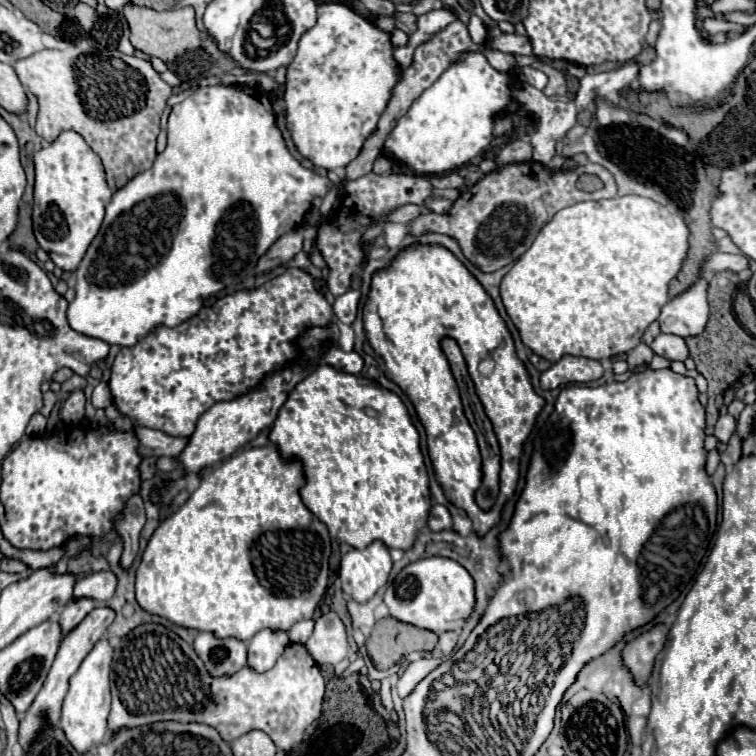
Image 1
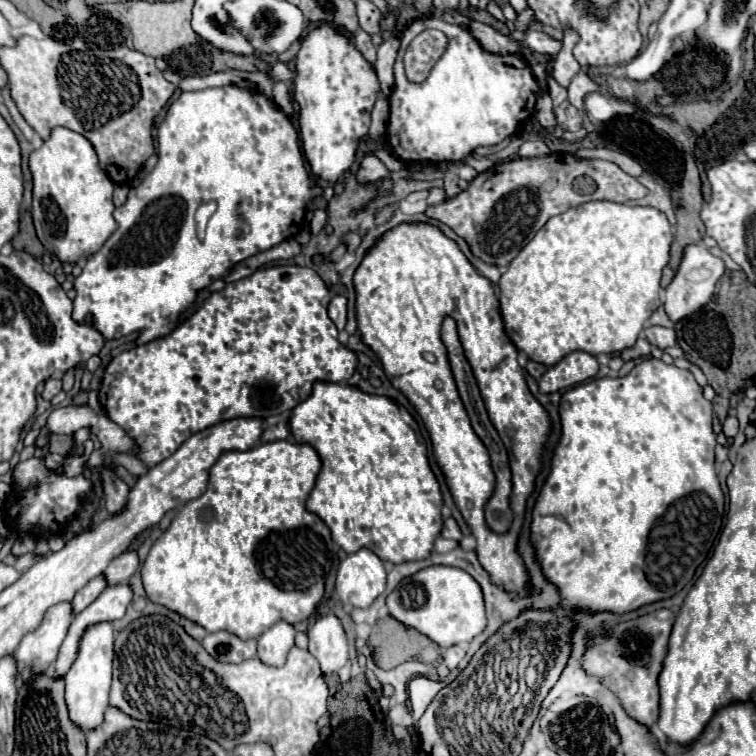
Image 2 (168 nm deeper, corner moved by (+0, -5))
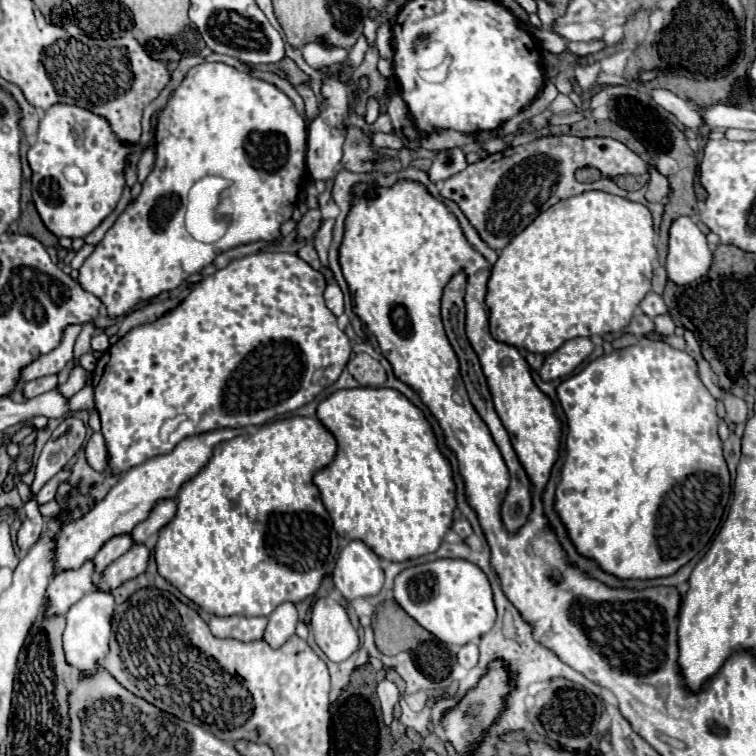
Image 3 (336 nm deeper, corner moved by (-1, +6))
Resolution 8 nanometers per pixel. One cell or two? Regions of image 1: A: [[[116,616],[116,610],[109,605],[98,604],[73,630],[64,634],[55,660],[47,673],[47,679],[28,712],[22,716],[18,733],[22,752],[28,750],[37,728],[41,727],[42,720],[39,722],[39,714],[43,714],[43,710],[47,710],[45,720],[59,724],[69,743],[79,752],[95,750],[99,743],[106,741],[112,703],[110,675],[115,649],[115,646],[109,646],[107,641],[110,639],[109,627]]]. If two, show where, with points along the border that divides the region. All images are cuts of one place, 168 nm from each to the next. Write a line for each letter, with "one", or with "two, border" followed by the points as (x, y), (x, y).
A: two, border (107, 636), (103, 635), (91, 647), (70, 676), (66, 693), (62, 699), (59, 723)

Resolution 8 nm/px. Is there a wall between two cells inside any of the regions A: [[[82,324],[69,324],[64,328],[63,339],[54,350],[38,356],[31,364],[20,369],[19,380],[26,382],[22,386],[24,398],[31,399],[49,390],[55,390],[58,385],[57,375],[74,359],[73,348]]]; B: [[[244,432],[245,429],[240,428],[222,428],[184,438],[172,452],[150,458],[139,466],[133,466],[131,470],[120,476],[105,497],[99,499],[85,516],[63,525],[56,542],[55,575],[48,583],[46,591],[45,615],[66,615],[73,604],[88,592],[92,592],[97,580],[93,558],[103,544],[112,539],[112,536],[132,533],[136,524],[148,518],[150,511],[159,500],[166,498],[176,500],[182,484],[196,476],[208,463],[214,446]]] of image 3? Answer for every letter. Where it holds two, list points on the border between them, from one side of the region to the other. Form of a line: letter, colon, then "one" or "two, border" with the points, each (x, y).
A: two, border (56, 375), (42, 375), (39, 378), (26, 382)
B: two, border (92, 559), (88, 559), (77, 568), (69, 568), (55, 573)

